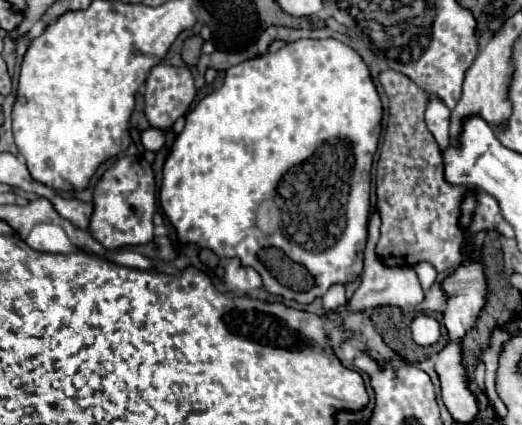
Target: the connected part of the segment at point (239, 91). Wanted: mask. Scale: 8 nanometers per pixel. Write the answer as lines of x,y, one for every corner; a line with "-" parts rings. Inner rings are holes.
334,38
290,42
276,52
270,52
270,54
264,54
256,60
248,60
248,62
242,62
238,66
228,68
226,76
224,76
224,84
218,90
204,96
196,104
196,108
188,114
186,126
176,136
176,142
174,142
170,156
166,158
166,164
164,164
164,182
160,188
162,210
168,216
170,224
174,226
176,236
182,244
198,244
202,248
216,252
216,256
222,260
224,258
238,258
242,266
250,266
262,276
262,284
264,284
266,292
280,294
282,298
288,298
288,300
294,300
300,304
312,304
314,298
322,298
332,284
348,284
362,274
364,246
366,246
366,238
368,238
368,219
371,210
370,171
372,156
376,152
378,136
380,136
380,120
382,120
380,96
376,92
376,86
370,80
370,72
368,72
366,64
362,62
362,58
358,56
356,50
352,50
350,46
346,46
-
264,246
282,248
288,258
306,266
310,270
310,274
316,278
316,286
310,292
292,292
292,290
284,288
282,284
278,284
258,260
258,250
262,250

